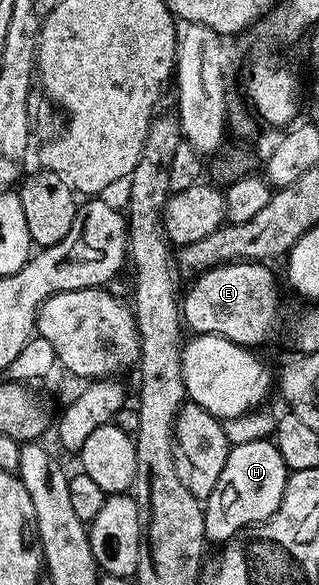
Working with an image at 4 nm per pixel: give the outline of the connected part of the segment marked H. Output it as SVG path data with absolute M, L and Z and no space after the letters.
M271 439L231 445L226 466L222 466L222 474L218 474L218 486L214 486L207 500L203 501L205 541L209 545L223 545L245 528L270 519L282 502L289 475L282 454Z

